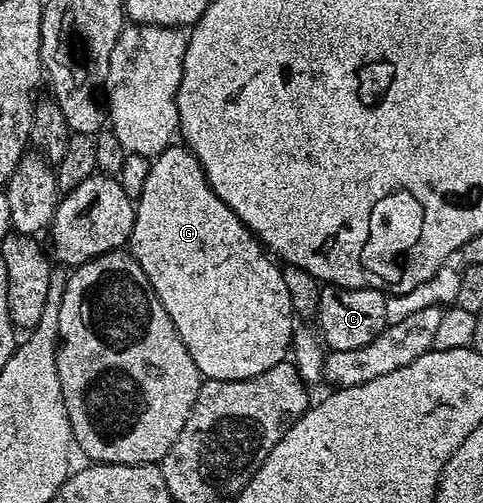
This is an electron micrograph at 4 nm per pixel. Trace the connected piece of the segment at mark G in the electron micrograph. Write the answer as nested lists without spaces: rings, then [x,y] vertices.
[[[170,146],[165,152],[159,153],[151,160],[142,194],[135,201],[137,217],[133,223],[133,233],[129,236],[127,248],[139,262],[139,266],[143,266],[143,274],[147,274],[159,302],[163,302],[163,310],[167,310],[171,322],[175,322],[175,330],[179,330],[179,338],[183,338],[202,377],[205,380],[246,380],[271,370],[271,366],[282,363],[290,355],[295,327],[293,299],[291,294],[287,294],[287,282],[283,282],[283,271],[278,261],[266,251],[261,241],[253,235],[252,230],[237,217],[235,210],[231,210],[231,206],[227,206],[227,202],[219,198],[219,194],[210,186],[205,177],[205,171],[202,170],[195,154],[190,152],[188,147],[177,147]]]

